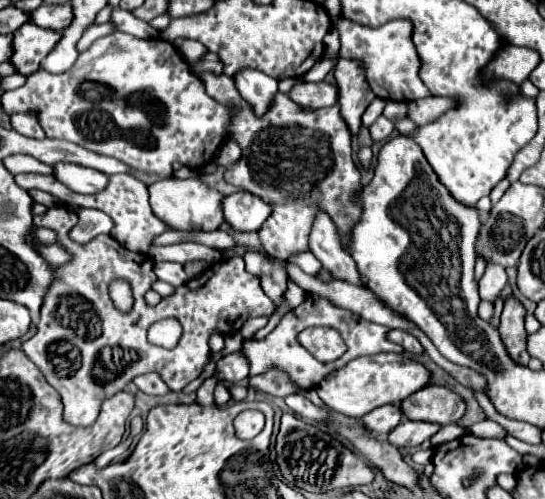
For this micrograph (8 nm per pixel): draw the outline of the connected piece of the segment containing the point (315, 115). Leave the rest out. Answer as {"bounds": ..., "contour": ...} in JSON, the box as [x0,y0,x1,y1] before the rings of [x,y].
{"bounds":[202,73,362,261],"contour":[[[206,73],[202,81],[212,99],[228,103],[228,107],[240,107],[240,111],[232,115],[232,127],[228,127],[228,137],[242,149],[242,157],[232,165],[232,185],[260,195],[272,207],[272,215],[266,219],[264,227],[258,229],[262,249],[282,261],[296,253],[310,251],[308,235],[316,211],[324,211],[332,215],[340,231],[340,243],[344,251],[348,251],[348,231],[352,231],[352,223],[360,219],[360,199],[356,199],[356,195],[360,195],[362,175],[352,161],[352,135],[340,117],[338,105],[304,109],[286,95],[276,93],[272,107],[258,117],[252,115],[252,107],[240,99],[232,77]]]}

